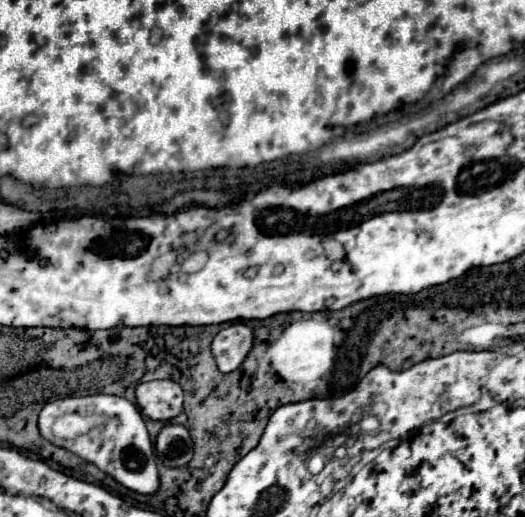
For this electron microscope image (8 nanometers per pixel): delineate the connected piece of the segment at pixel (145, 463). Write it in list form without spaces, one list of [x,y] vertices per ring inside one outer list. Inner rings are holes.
[[[89,395],[89,397],[65,397],[53,403],[47,403],[43,411],[39,413],[39,431],[45,439],[55,443],[57,447],[63,447],[75,455],[79,455],[85,461],[95,463],[103,473],[111,475],[115,481],[125,485],[131,491],[137,493],[155,493],[159,489],[159,473],[157,463],[153,455],[151,437],[147,433],[145,421],[141,411],[135,403],[117,397],[117,395]],[[63,413],[81,413],[81,415],[103,415],[107,417],[107,423],[93,427],[87,435],[75,437],[75,439],[57,439],[51,433],[53,421]]]

